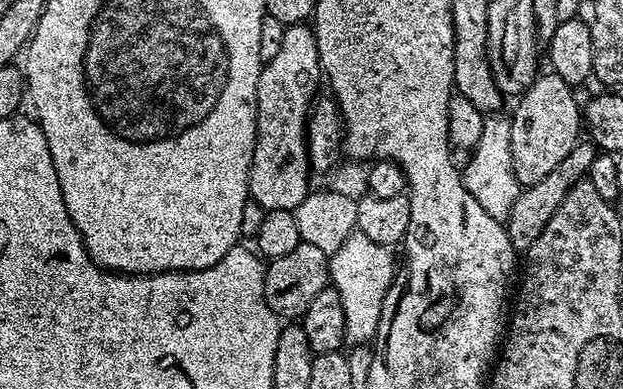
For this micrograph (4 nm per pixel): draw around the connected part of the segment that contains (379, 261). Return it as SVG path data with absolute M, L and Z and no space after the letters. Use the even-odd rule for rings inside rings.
M354 233L341 245L341 249L330 256L329 277L341 297L345 310L346 340L350 344L363 345L375 336L385 293L397 278L397 267L395 271L395 259L391 254L392 248L382 247L377 245L377 241L369 241L369 237Z

